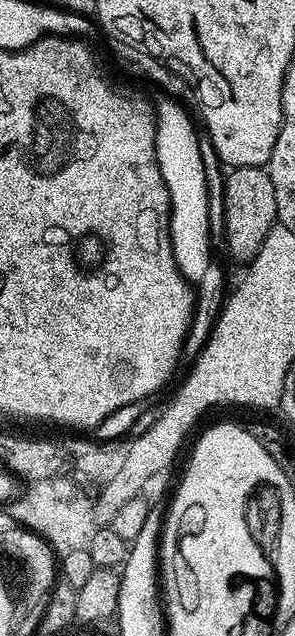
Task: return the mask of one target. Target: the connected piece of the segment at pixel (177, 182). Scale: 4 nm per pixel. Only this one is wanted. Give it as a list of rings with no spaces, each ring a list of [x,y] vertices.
[[[168,94],[158,97],[155,103],[155,154],[159,162],[159,174],[163,174],[169,195],[171,250],[175,254],[175,266],[179,266],[181,277],[192,286],[215,263],[213,244],[209,241],[209,184],[205,181],[205,156],[201,153],[201,140],[197,137],[198,125],[189,109],[180,99]]]

